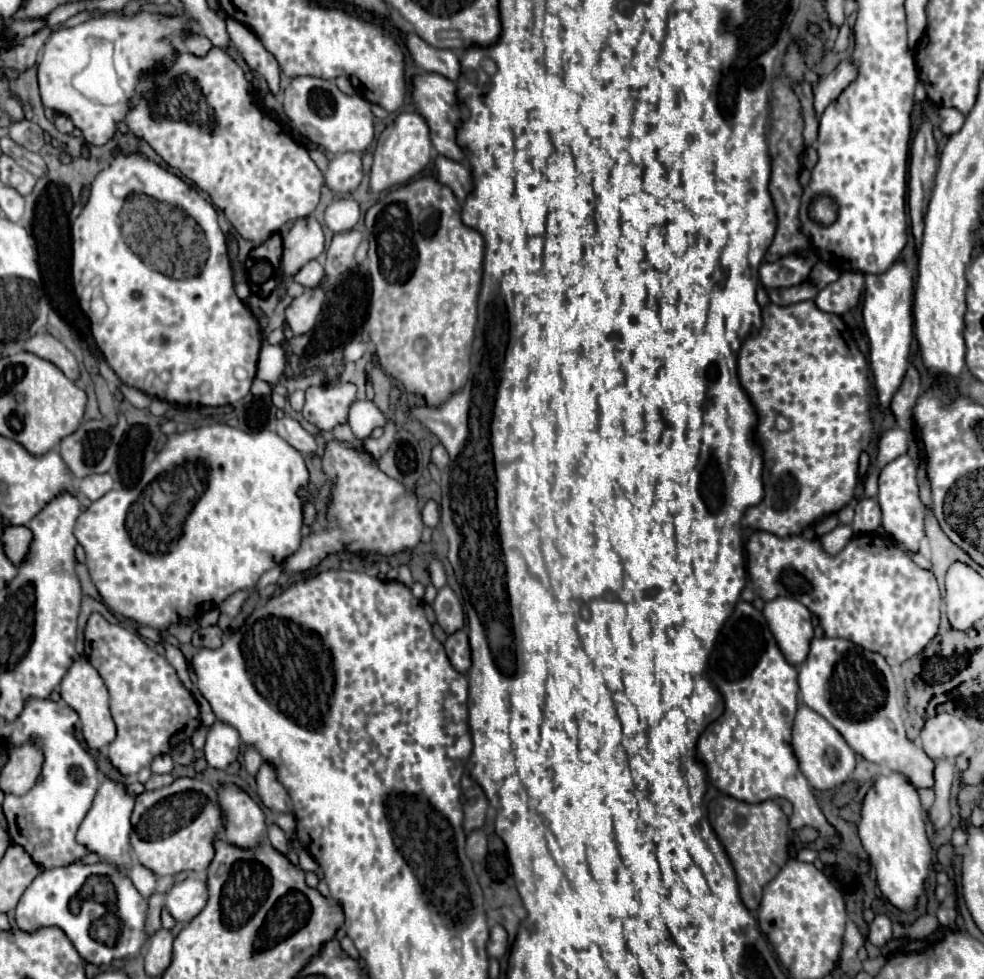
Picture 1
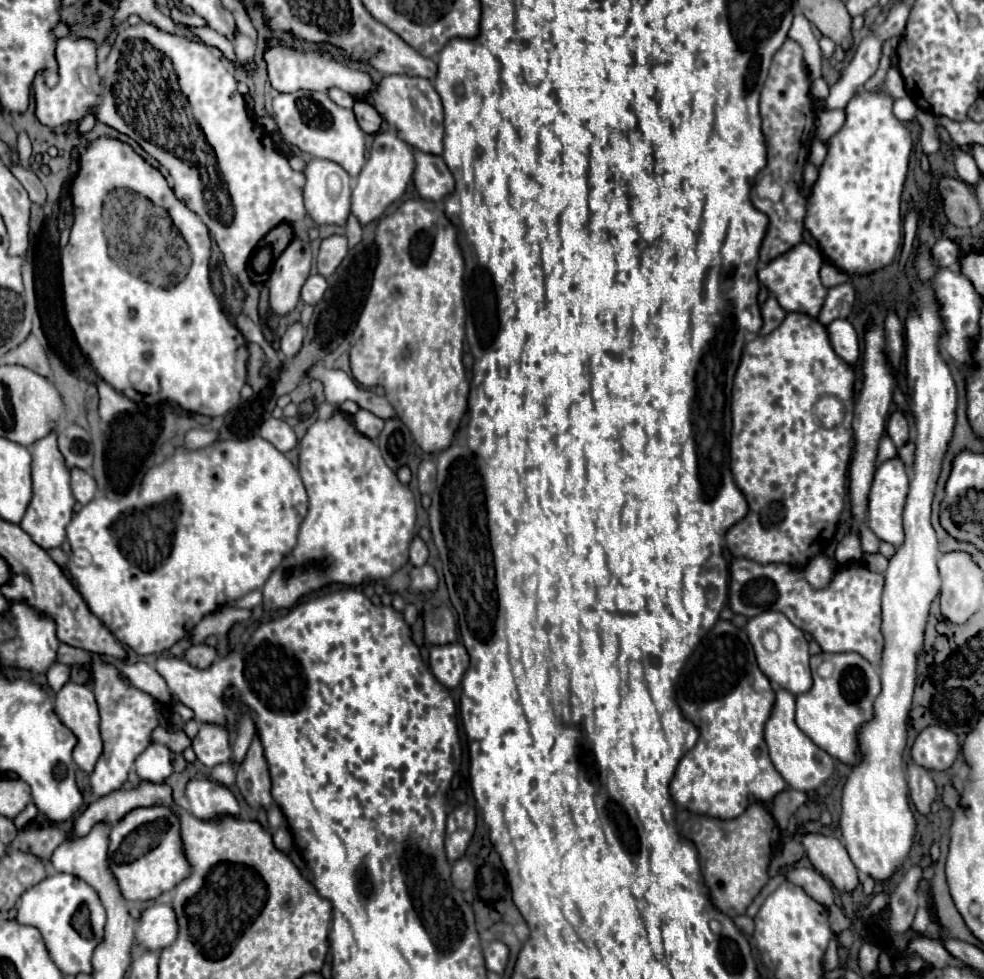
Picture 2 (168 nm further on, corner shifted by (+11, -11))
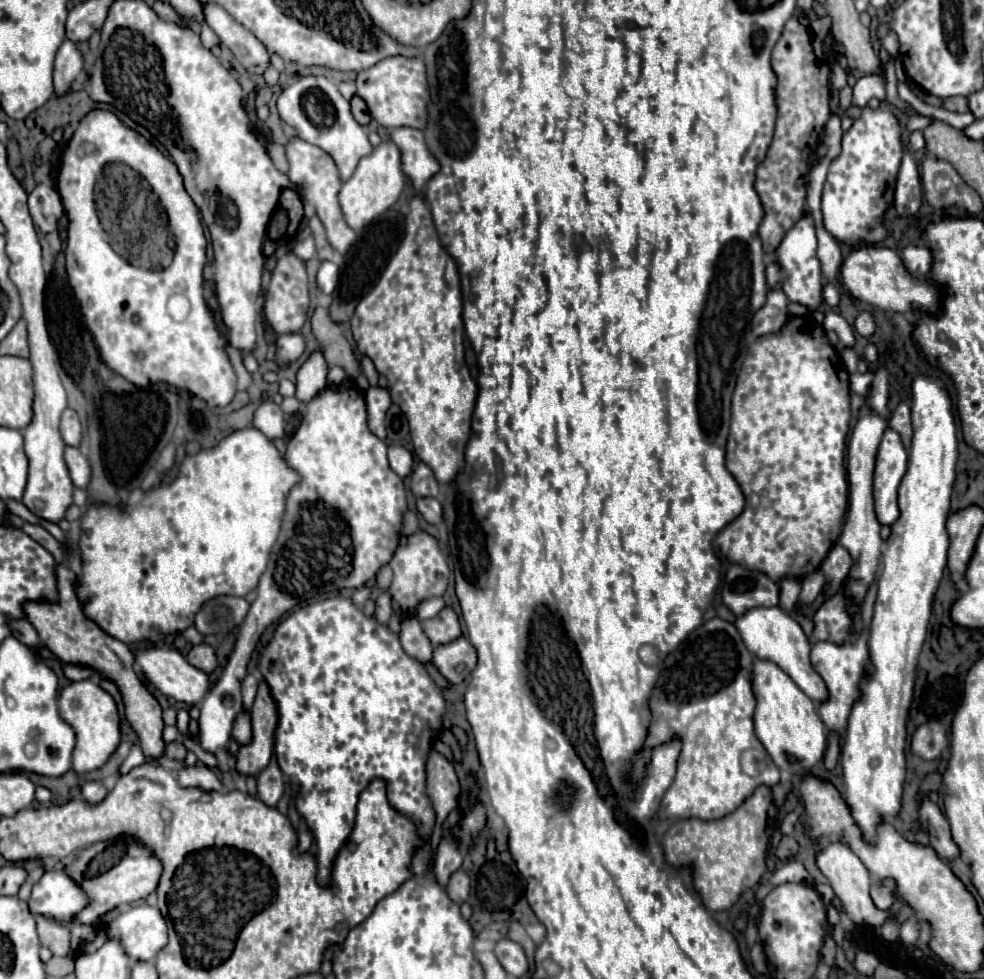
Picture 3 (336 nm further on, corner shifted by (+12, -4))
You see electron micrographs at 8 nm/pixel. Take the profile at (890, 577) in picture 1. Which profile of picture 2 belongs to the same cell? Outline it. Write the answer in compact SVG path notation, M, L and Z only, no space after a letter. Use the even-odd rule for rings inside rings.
M747 558L731 562L729 604L733 612L753 618L767 610L783 612L797 628L809 632L823 652L857 652L869 664L879 666L883 656L881 634L881 592L885 576L871 572L863 562L851 562L837 568L825 588L815 590L793 564L759 564ZM735 570L735 596L733 596Z

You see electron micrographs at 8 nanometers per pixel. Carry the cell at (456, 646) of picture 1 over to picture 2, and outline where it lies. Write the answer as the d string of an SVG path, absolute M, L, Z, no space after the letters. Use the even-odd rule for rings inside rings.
M459 642L430 648L429 668L447 688L457 688L461 684L467 664L469 664L467 650Z

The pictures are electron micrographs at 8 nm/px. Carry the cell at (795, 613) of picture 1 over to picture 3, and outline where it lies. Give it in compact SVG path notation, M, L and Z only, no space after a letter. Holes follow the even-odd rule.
M754 607L746 611L742 617L738 617L734 625L742 633L742 641L746 649L750 649L750 653L754 653L758 659L768 659L780 665L816 705L830 697L826 683L810 665L810 643L807 636L802 631L802 627L780 607Z

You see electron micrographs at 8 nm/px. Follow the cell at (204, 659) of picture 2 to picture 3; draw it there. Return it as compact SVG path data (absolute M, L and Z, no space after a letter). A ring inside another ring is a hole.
M200 643L200 645L192 647L186 659L188 659L190 665L194 665L196 669L202 669L204 673L212 673L216 669L216 665L218 665L214 649L210 645L206 645L206 643Z

